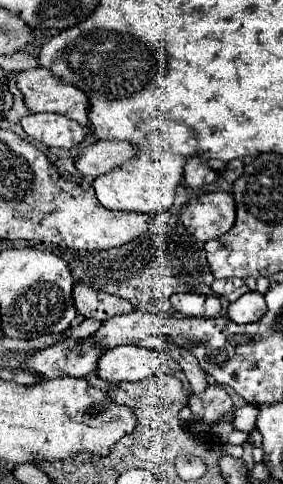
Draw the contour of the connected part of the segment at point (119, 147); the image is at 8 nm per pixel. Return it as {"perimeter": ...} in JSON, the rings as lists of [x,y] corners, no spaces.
{"perimeter":[[[96,141],[80,153],[76,167],[82,175],[98,177],[136,157],[136,151],[138,147],[128,141]]]}

